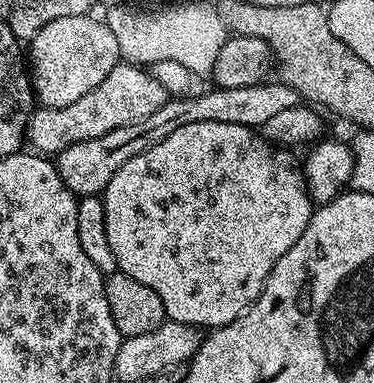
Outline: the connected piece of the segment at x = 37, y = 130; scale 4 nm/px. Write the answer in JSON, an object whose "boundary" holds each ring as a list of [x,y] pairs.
{"boundary":[[[119,64],[80,100],[63,107],[43,106],[35,109],[26,126],[26,142],[34,145],[31,147],[43,156],[57,156],[70,145],[104,136],[112,128],[124,128],[124,124],[136,124],[136,120],[152,116],[156,108],[164,108],[168,91],[165,84],[150,73],[149,69],[137,64]]]}

